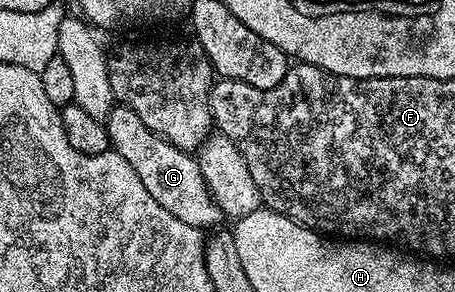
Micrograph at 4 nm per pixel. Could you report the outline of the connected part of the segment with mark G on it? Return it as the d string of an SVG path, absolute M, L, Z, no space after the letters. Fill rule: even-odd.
M119 103L113 104L106 124L109 146L122 155L130 167L134 167L138 179L142 179L142 187L146 187L146 191L150 191L150 195L170 211L170 215L178 215L182 223L190 223L190 227L201 231L211 230L225 220L224 213L218 203L214 203L202 179L199 160L191 152L174 147L166 139L154 135L154 131L150 131L150 127L130 111L130 107Z

